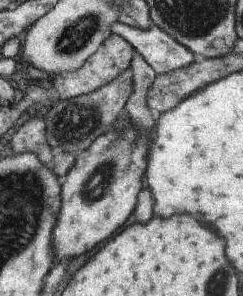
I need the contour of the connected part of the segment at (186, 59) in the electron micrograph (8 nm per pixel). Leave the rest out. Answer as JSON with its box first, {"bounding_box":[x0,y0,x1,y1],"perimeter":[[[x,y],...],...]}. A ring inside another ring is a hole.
{"bounding_box":[111,21,195,75],"perimeter":[[[118,21],[112,25],[111,33],[128,41],[157,75],[182,70],[195,63],[192,51],[176,42],[154,23],[146,30]]]}

